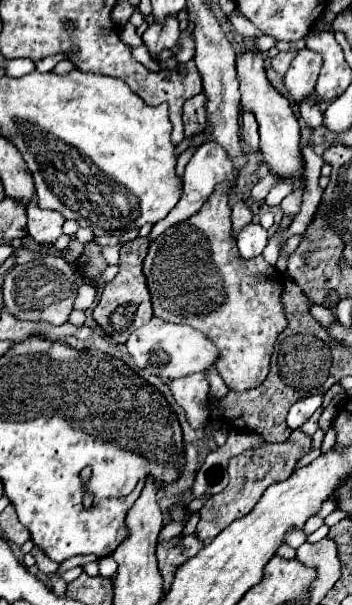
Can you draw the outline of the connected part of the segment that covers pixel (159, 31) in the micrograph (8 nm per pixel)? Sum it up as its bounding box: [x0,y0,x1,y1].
[142,18,180,58]

